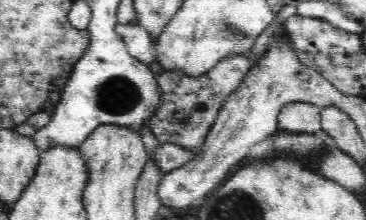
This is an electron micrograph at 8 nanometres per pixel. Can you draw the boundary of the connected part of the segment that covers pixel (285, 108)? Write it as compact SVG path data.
M307 102L283 105L278 114L279 131L313 134L322 130L320 108Z

